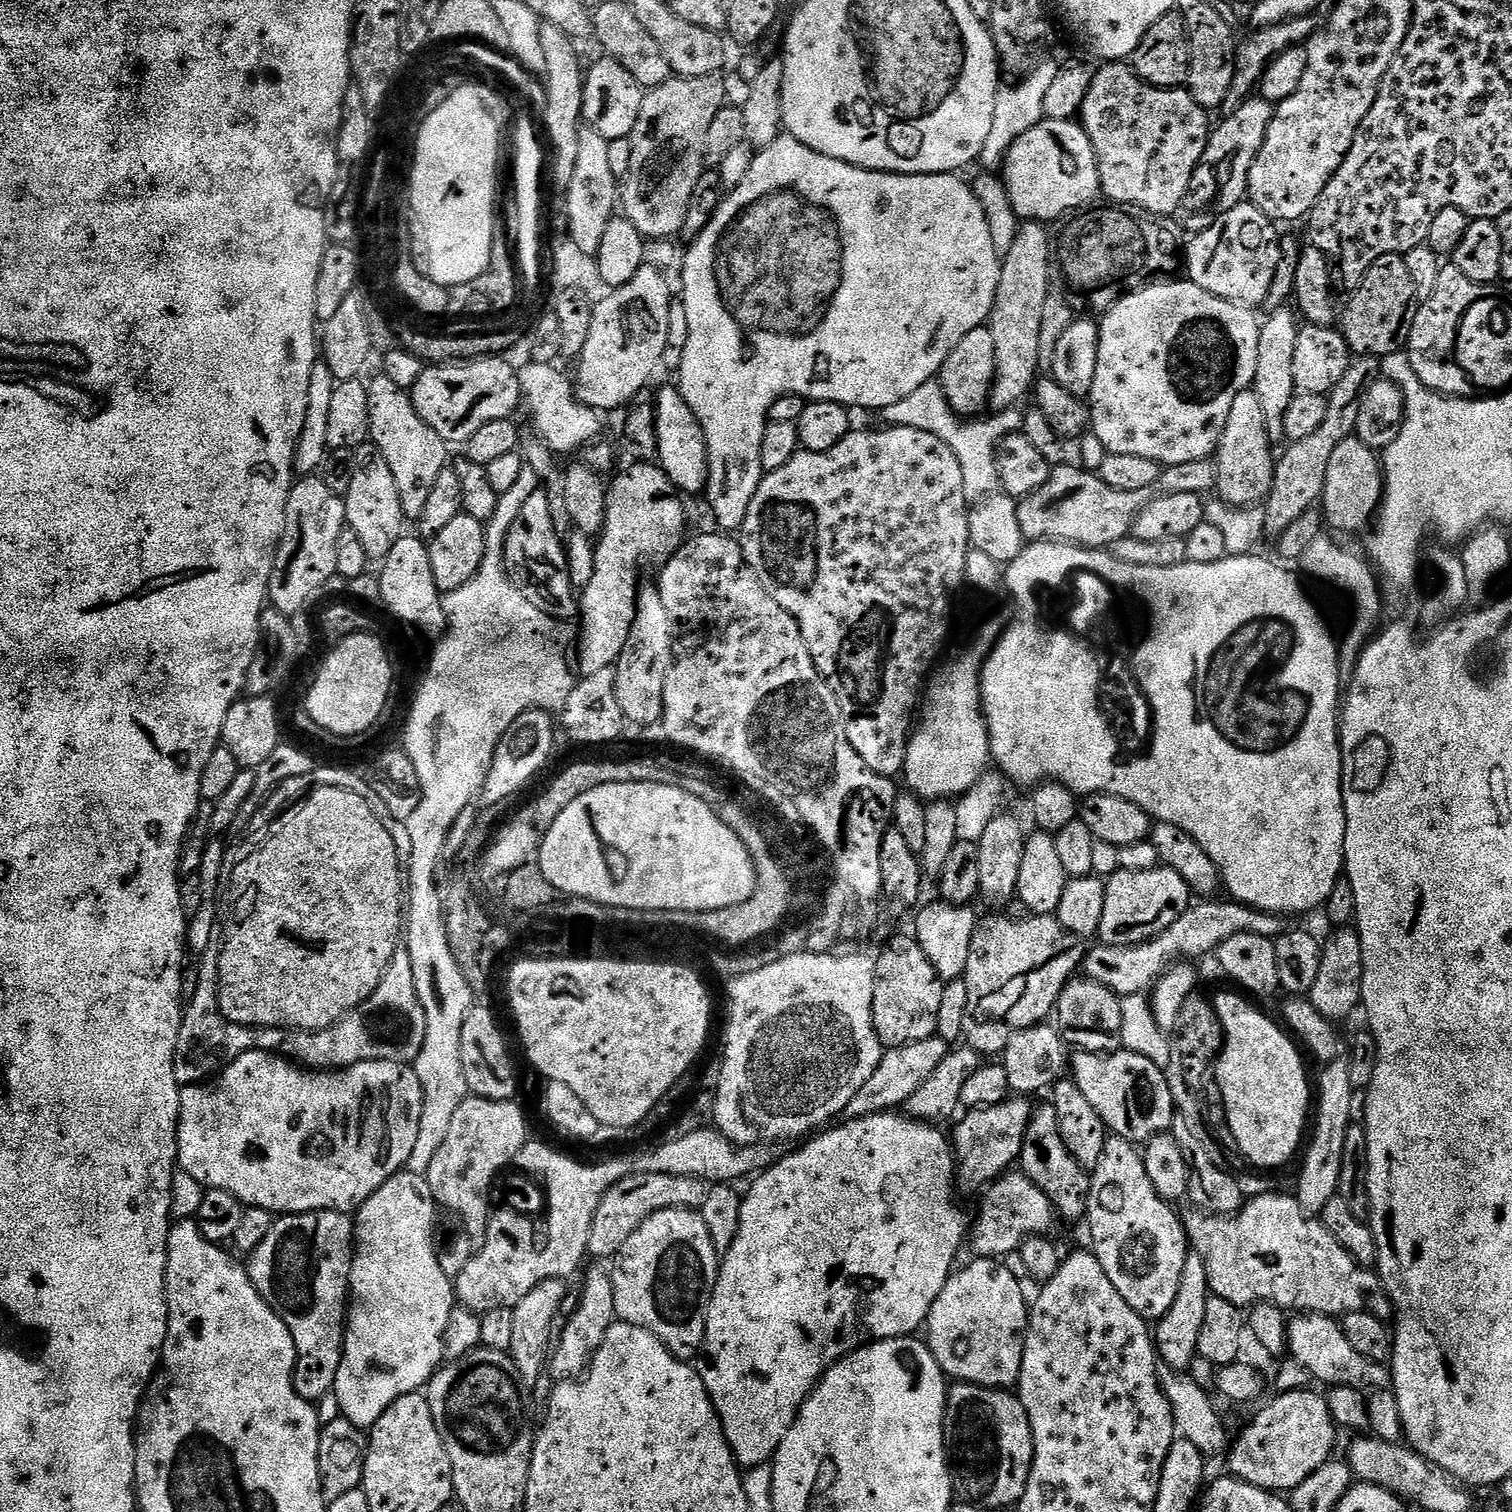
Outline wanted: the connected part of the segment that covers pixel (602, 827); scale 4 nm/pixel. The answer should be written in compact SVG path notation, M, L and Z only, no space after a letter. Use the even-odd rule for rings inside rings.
M626 782L598 786L586 794L570 802L570 806L555 818L554 824L546 829L540 841L539 866L552 886L562 892L565 897L576 897L592 903L604 905L611 910L626 907L627 910L642 911L710 911L722 910L730 906L738 906L746 902L756 889L756 863L751 860L746 846L720 817L715 808L706 806L702 798L694 798L694 794L686 794L686 790L674 785L647 784L646 782Z

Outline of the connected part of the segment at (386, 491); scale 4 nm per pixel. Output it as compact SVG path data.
M363 444L355 449L355 453L350 490L343 496L346 524L354 530L354 534L358 534L358 542L362 542L362 550L366 550L369 561L382 562L390 550L394 550L394 542L398 542L406 532L402 498L398 498L394 473L376 444Z

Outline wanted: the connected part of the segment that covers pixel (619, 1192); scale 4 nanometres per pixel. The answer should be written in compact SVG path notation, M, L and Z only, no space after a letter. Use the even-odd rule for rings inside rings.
M634 1174L622 1178L602 1198L598 1210L594 1214L594 1222L590 1226L588 1239L588 1256L615 1257L622 1250L622 1246L638 1230L646 1218L658 1214L667 1208L690 1208L699 1210L702 1202L706 1202L706 1194L710 1185L707 1180L690 1178L689 1176L675 1176L674 1174Z

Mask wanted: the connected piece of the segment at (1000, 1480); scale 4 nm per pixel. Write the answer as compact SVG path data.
M953 1383L944 1407L944 1442L954 1465L952 1490L963 1503L977 1504L981 1510L1019 1504L1034 1458L1030 1418L1019 1395L1002 1388Z

